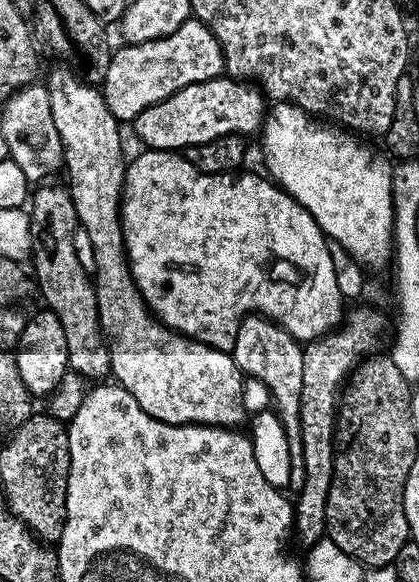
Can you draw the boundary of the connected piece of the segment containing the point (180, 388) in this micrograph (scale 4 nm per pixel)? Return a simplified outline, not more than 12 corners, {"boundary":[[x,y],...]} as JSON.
{"boundary":[[57,68],[51,118],[94,247],[112,379],[165,424],[242,427],[232,355],[168,328],[129,275],[122,125]]}

